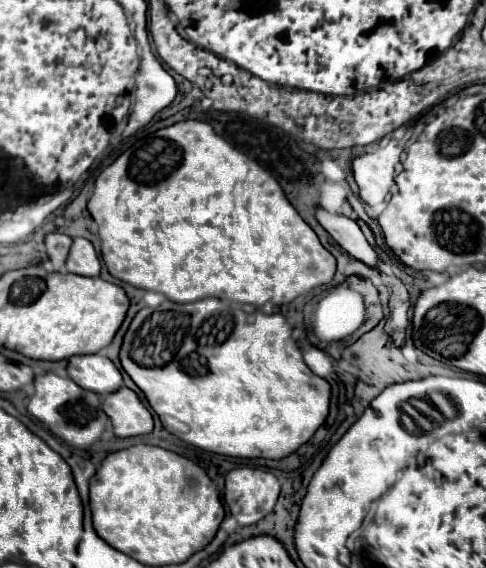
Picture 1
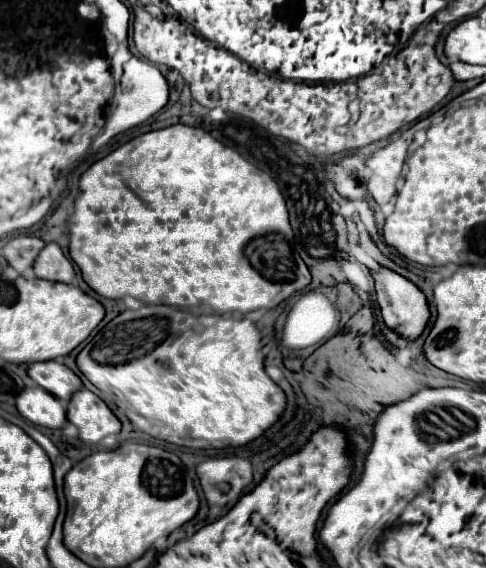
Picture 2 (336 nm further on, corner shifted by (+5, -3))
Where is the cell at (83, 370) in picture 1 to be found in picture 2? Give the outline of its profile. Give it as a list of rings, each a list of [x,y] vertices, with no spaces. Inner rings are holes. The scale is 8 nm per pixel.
[[[57,360],[31,364],[27,376],[47,392],[57,396],[61,402],[67,402],[77,390],[81,390],[81,380]]]

